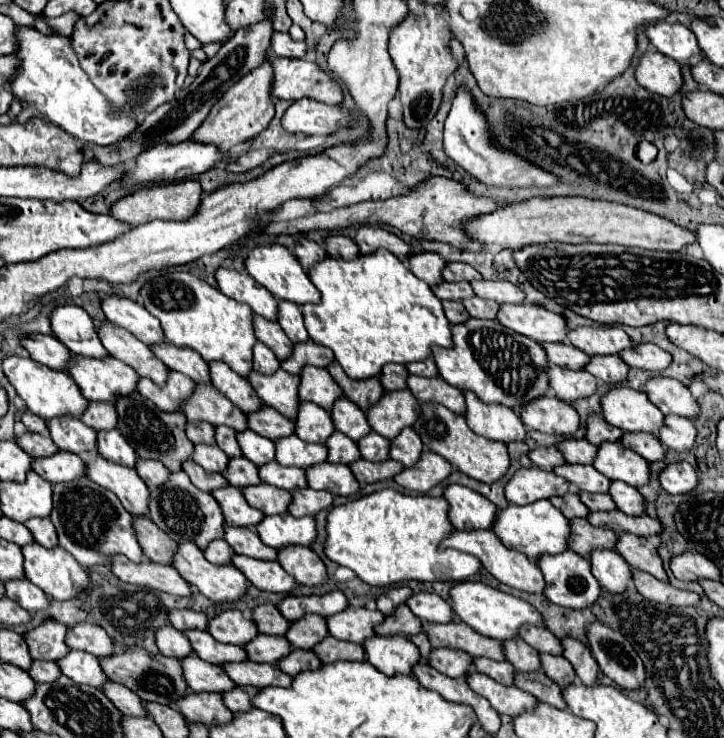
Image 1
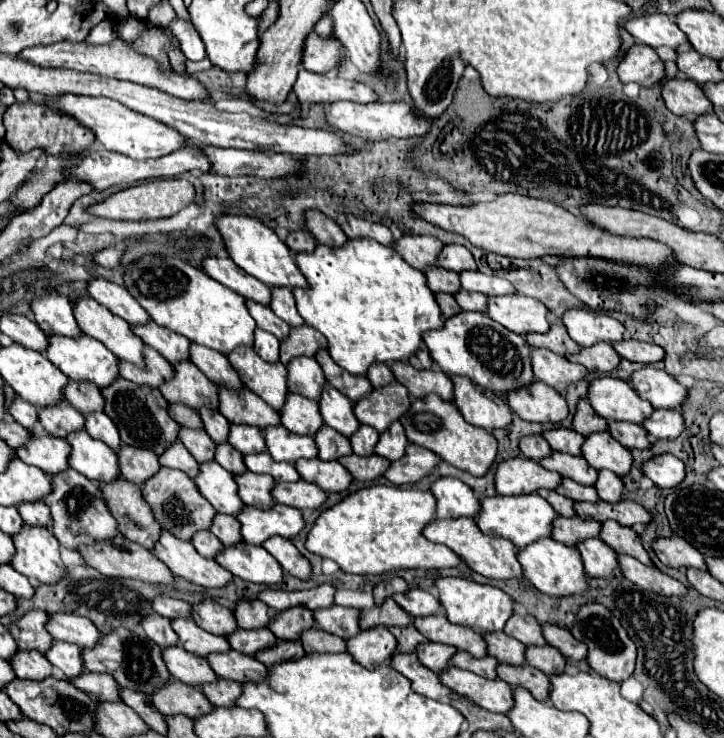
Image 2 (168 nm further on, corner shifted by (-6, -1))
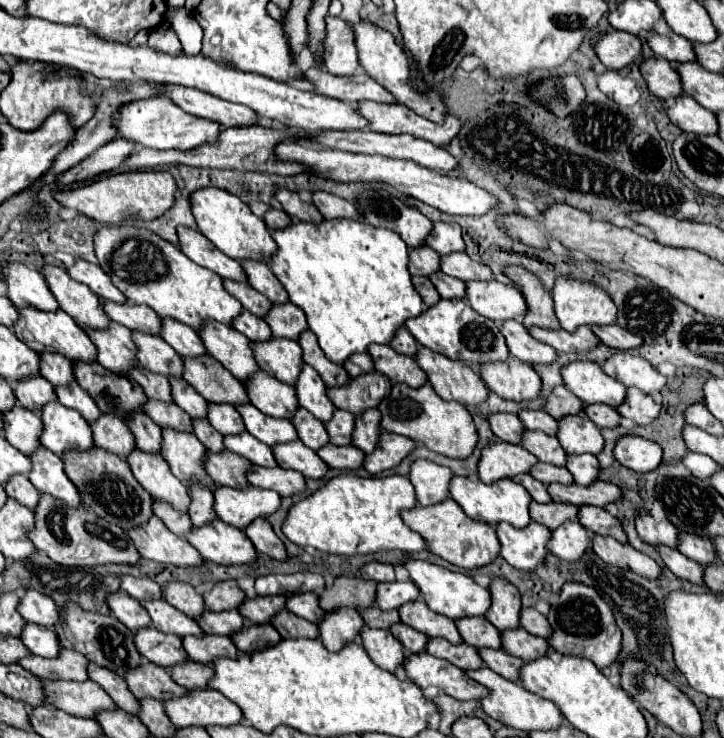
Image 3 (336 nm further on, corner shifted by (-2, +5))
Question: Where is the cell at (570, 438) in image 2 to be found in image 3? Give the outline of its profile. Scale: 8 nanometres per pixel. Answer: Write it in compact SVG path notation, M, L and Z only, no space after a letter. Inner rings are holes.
M520 410L518 416L524 422L526 430L540 430L544 434L556 436L556 424L558 424L558 420L548 416L548 412L544 412L544 410Z

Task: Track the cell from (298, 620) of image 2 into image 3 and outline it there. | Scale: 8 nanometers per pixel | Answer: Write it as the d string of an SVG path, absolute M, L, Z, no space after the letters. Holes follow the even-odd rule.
M258 596L240 606L240 614L252 624L266 624L276 612L286 608L286 596Z

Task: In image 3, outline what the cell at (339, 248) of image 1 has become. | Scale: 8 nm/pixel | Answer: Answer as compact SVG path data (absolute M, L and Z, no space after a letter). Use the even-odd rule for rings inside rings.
M278 190L278 192L276 192L276 200L284 206L286 214L290 214L290 218L294 218L294 220L310 222L310 224L320 224L320 222L324 222L324 216L320 214L320 210L318 210L314 204L308 204L308 202L300 200L296 192Z

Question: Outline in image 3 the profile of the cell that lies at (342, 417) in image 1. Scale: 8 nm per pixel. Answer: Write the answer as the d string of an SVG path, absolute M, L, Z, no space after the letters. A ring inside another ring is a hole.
M304 364L298 384L294 388L296 388L302 408L312 412L322 422L332 420L332 412L336 410L336 406L332 404L332 400L328 400L328 388L322 384L320 374L316 370Z

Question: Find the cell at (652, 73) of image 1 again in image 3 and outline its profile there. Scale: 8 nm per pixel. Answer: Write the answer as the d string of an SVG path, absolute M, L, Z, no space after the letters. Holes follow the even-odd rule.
M612 30L610 34L600 34L594 38L594 48L600 62L608 70L622 70L634 64L642 56L642 42L638 36Z

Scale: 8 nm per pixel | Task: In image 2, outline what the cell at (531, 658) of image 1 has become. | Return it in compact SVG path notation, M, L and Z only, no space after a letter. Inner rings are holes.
M488 632L484 634L486 650L490 656L494 656L498 662L506 664L524 664L524 644L516 642L512 636L506 636L504 632Z

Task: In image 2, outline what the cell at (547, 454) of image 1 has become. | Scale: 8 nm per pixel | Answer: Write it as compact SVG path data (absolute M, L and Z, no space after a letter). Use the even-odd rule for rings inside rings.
M540 434L522 436L520 442L518 442L518 448L520 448L520 452L526 458L532 458L532 460L540 460L540 458L544 458L544 456L548 456L552 452L552 448L548 446L548 442Z

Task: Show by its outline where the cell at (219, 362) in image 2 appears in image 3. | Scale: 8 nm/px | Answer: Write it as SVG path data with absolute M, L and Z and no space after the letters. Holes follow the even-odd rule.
M162 318L162 332L160 336L182 356L182 358L198 358L202 354L208 354L204 348L204 342L192 328L186 324L180 324L176 320Z

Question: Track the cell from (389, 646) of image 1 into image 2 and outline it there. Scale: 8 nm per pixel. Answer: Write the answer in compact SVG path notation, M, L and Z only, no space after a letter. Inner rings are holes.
M374 626L362 630L354 638L346 640L346 652L362 666L372 668L374 664L384 664L396 652L396 638L384 626Z

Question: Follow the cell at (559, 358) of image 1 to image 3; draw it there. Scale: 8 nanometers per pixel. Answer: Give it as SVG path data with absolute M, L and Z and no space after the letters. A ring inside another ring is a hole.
M518 266L506 268L506 274L516 284L520 284L522 294L524 294L526 304L528 304L528 314L524 316L522 324L526 328L538 326L538 328L546 328L546 330L560 330L560 322L556 320L556 312L552 308L552 296L540 284L540 280L534 274L530 274Z

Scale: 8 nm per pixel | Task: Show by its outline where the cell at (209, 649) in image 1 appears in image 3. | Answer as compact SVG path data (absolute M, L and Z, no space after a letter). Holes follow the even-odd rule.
M150 600L142 602L142 606L148 610L152 618L152 626L158 628L164 634L176 634L180 638L184 636L204 636L202 628L196 624L194 618L188 618L186 614L180 614L176 608L172 608L164 600Z

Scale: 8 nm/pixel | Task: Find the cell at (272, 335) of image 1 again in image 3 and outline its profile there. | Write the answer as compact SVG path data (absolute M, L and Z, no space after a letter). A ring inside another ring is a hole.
M224 280L224 288L236 300L240 300L240 304L244 306L244 310L252 312L254 316L264 318L270 312L270 308L272 308L272 302L264 294L256 292L250 284L240 284L240 282L234 282L234 280Z

